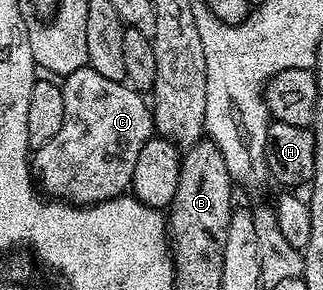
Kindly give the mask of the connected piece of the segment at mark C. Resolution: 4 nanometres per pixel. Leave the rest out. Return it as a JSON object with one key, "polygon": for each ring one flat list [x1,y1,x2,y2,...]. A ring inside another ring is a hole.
{"polygon":[[88,65,65,76,60,83,60,88,63,92,63,124,59,124,59,132,55,132,55,136,51,140,47,140,47,144,39,147,39,154,42,154,45,158,34,157,31,162,31,169,39,179,40,189,54,199,82,206,92,206,95,202,109,202,112,198,122,197,132,187,133,177,135,176,135,163,139,160,139,152,143,152,143,144,147,144,147,140,154,137,155,134,153,111,146,95,140,90,134,90,132,86,124,81,116,82,115,80,107,80,107,76,99,76,99,72,95,72]]}

